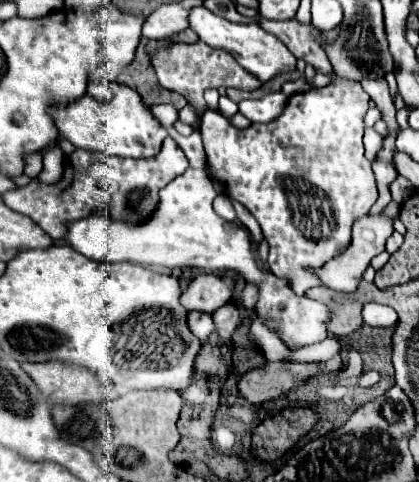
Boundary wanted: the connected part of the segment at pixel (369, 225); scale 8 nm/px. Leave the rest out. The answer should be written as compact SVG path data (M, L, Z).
M391 203L379 217L361 217L355 225L353 225L353 241L351 245L333 261L329 261L325 267L321 267L317 273L321 275L321 281L331 287L331 289L339 289L339 291L355 291L357 283L361 281L361 275L365 271L365 267L369 265L371 257L385 251L385 241L387 237L393 233L393 225L391 225L391 217L399 215L399 205Z

